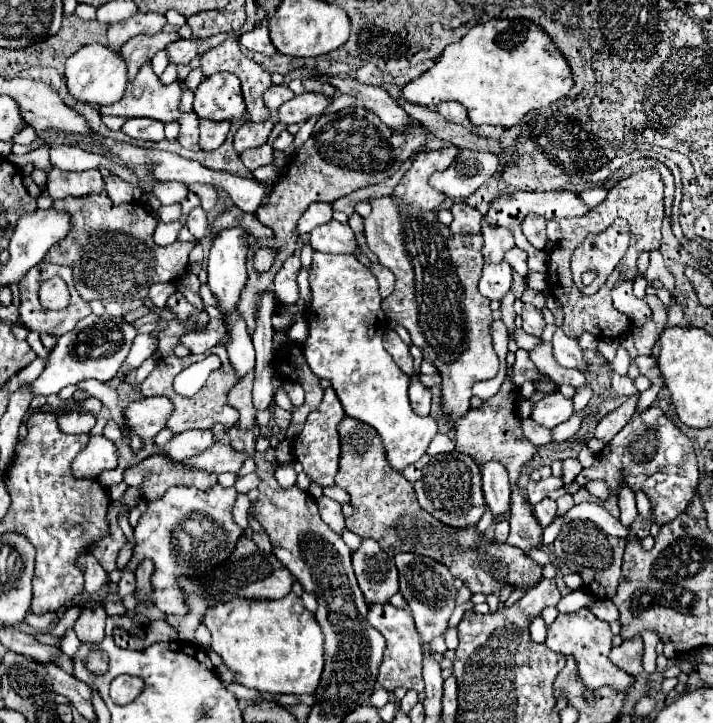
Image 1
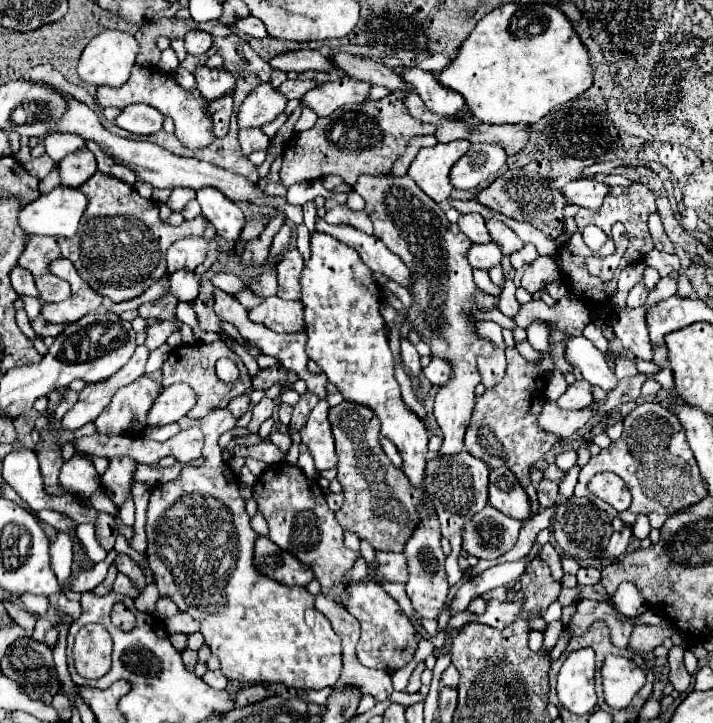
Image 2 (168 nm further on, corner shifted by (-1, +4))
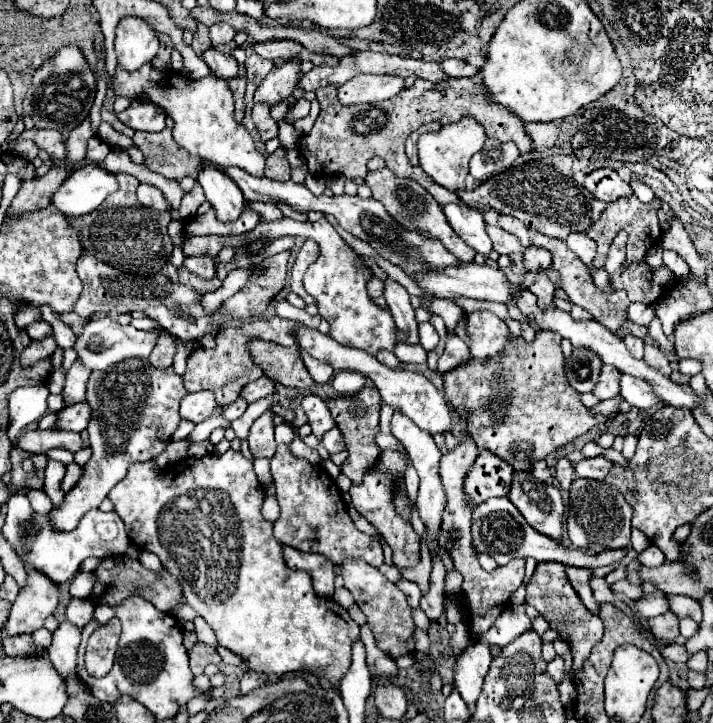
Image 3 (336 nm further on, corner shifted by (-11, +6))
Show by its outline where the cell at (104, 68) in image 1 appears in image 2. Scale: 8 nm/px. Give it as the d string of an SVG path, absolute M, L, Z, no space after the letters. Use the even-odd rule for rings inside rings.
M106 30L106 32L98 34L96 38L92 38L90 46L84 48L84 52L78 60L78 76L88 84L96 84L96 86L108 84L108 86L118 88L128 80L130 70L136 64L138 50L140 50L140 46L132 34L118 32L118 30Z

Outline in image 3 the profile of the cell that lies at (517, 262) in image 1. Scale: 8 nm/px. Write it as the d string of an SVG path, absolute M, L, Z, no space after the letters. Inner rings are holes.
M530 246L524 250L524 268L528 272L534 272L538 268L550 268L550 264L552 264L552 256L548 250L538 246Z

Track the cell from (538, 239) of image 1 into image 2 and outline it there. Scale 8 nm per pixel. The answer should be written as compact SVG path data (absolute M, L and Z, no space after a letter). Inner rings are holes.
M532 160L522 168L506 170L488 188L480 190L474 200L494 212L508 216L508 218L532 224L534 228L542 230L552 240L556 240L564 230L564 208L566 208L568 200L562 194L562 190L556 188L554 180L550 178L550 162L548 160Z

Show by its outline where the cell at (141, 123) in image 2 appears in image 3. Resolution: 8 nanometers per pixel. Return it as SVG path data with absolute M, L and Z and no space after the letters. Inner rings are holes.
M148 100L132 102L124 112L120 112L118 118L126 126L130 126L134 130L144 130L144 132L160 132L166 126L164 110Z

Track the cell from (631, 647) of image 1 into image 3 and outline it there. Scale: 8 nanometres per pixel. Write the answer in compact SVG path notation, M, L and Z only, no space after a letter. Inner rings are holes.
M666 612L666 614L660 614L656 618L650 618L648 626L650 626L650 632L660 640L674 642L674 638L680 634L678 632L678 618L672 612Z

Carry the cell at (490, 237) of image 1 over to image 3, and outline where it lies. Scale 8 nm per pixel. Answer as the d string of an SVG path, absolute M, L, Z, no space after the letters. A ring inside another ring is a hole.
M500 214L500 216L498 216L498 226L500 226L500 228L504 228L506 232L510 232L510 234L518 236L518 240L522 242L522 246L524 246L524 248L528 248L528 246L530 246L528 228L526 228L520 220L516 220L516 218L512 218L512 216L504 216L504 214Z

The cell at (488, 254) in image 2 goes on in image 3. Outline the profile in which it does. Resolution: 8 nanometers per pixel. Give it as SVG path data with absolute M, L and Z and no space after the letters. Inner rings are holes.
M446 204L442 206L450 226L454 232L478 254L488 256L492 252L492 240L488 238L484 230L484 218L482 212L464 204Z

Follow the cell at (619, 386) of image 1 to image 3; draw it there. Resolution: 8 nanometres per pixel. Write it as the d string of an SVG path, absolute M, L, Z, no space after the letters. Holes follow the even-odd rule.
M626 336L624 342L626 342L628 352L630 352L634 358L642 360L642 356L644 356L644 340L640 340L640 338L636 338L636 336Z

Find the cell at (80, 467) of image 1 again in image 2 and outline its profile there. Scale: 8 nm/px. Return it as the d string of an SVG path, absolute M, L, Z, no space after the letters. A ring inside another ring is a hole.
M74 454L68 462L62 464L60 470L60 482L62 488L74 496L92 496L100 488L100 478L94 470L90 456L78 456Z

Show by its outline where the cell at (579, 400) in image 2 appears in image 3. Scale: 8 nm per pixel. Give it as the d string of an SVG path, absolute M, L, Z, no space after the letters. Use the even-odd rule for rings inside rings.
M602 366L600 378L598 378L592 394L594 394L596 398L600 398L600 400L614 398L614 396L620 392L618 378L620 378L620 372L616 372L616 368L612 368L612 366Z

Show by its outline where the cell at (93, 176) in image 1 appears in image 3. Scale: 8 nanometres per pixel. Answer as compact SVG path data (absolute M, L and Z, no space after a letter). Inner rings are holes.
M90 138L90 142L88 142L88 150L86 150L86 166L100 166L102 164L102 160L110 154L110 146L104 142L104 140L100 140L100 138Z

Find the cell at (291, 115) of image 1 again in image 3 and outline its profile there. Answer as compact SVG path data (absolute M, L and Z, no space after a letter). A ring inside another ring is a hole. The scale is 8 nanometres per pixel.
M360 74L338 88L338 100L344 106L350 104L378 104L396 96L404 88L404 80L398 76L374 76Z

